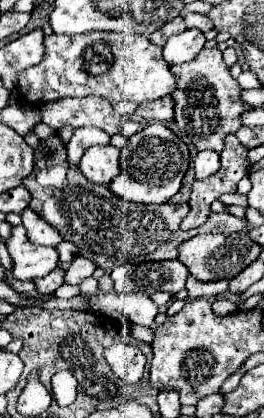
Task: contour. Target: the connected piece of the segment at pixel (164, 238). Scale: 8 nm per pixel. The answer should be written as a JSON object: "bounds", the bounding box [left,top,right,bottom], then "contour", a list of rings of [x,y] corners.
{"bounds":[24,136,248,270],"contour":[[[58,136],[42,142],[52,148],[52,156],[42,156],[36,152],[34,172],[24,180],[24,186],[32,194],[30,208],[40,214],[50,226],[54,226],[64,240],[76,244],[84,258],[94,260],[100,268],[108,270],[128,262],[146,262],[146,260],[172,260],[178,258],[178,246],[190,236],[198,234],[232,234],[248,228],[246,218],[236,218],[226,212],[212,212],[208,222],[202,228],[182,232],[180,222],[188,216],[190,204],[134,204],[114,196],[108,186],[90,184],[76,166],[68,166],[66,148]]]}

